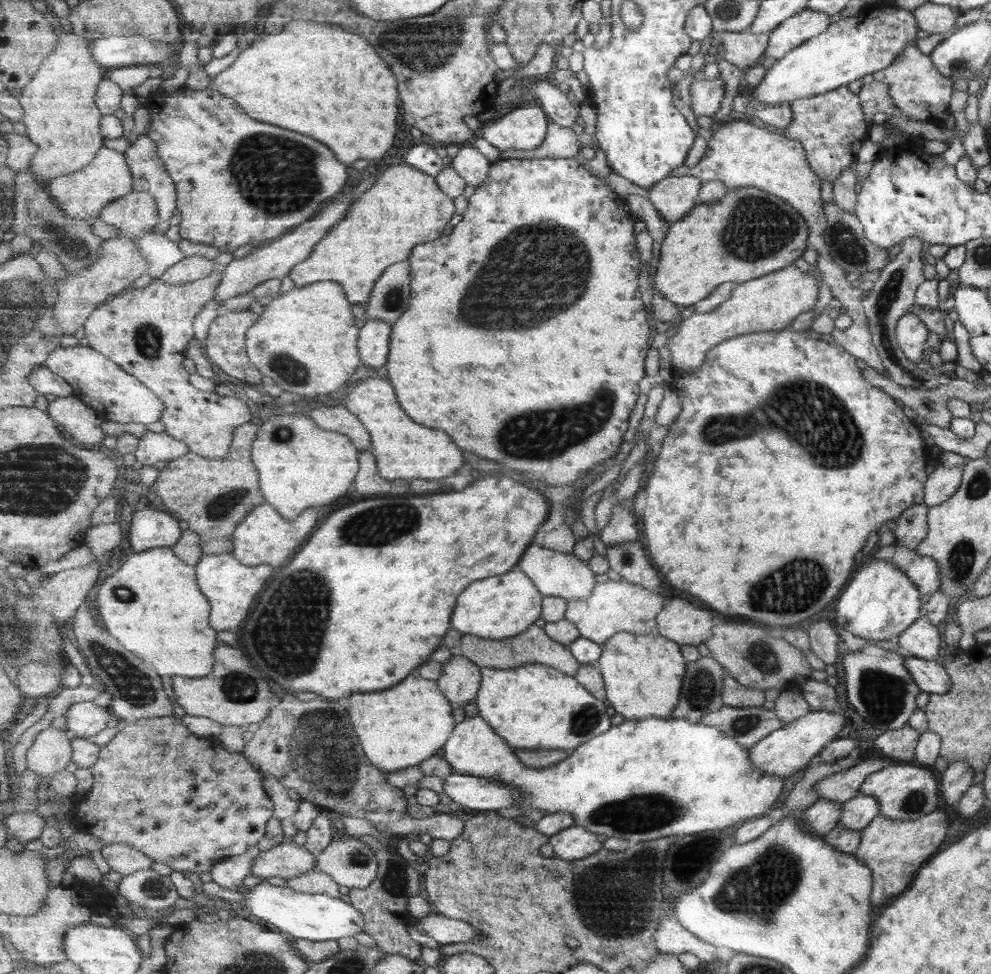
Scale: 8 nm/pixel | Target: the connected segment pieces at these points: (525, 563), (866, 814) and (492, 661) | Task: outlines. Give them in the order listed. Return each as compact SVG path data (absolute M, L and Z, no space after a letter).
M531 543L525 551L518 567L538 586L539 592L545 597L559 597L569 600L587 600L595 585L595 573L589 568L587 561L581 560L574 553L563 553Z
M857 794L841 803L841 814L838 824L847 830L861 830L867 823L878 815L877 800L866 794Z
M532 625L530 629L521 635L499 641L480 638L479 636L473 636L473 634L465 634L465 636L462 636L460 644L460 654L470 658L480 667L495 667L502 670L510 670L525 666L526 664L543 663L547 666L555 667L556 670L562 671L564 674L575 677L582 666L578 658L575 658L567 647L550 638L541 626Z

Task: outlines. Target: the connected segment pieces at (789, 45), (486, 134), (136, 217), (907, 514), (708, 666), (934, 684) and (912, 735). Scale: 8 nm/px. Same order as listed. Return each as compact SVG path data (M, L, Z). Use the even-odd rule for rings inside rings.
M803 9L768 32L765 56L779 60L804 40L821 34L829 26L829 17L817 10Z
M529 101L513 109L502 117L491 116L486 127L482 130L482 139L487 140L497 151L505 150L527 150L539 149L546 141L548 126L551 120L546 111L537 101Z
M134 189L127 196L117 199L107 206L100 220L118 226L120 234L129 238L139 238L147 234L160 222L160 212L155 196L146 190Z
M923 503L906 508L895 520L895 542L911 550L922 542L927 532L927 507Z
M699 657L686 661L687 672L683 682L682 696L675 707L675 718L697 722L714 710L721 709L721 678L723 670L711 657Z
M905 657L902 663L920 692L943 694L949 690L951 681L942 664L915 657Z
M908 724L895 730L885 730L874 740L874 748L892 762L911 762L920 734Z

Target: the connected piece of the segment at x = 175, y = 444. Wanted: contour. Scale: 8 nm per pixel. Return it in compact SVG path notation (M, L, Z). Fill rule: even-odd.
M147 431L140 438L140 445L134 452L136 460L144 465L155 464L161 460L172 461L185 456L190 451L189 445L169 433Z

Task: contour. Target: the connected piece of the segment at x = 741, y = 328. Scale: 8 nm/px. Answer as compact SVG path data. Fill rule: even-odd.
M794 265L785 266L763 277L737 282L729 298L708 313L693 313L669 331L668 348L674 376L689 374L698 369L706 353L720 342L741 334L767 332L788 328L792 320L813 309L817 298L818 282Z

